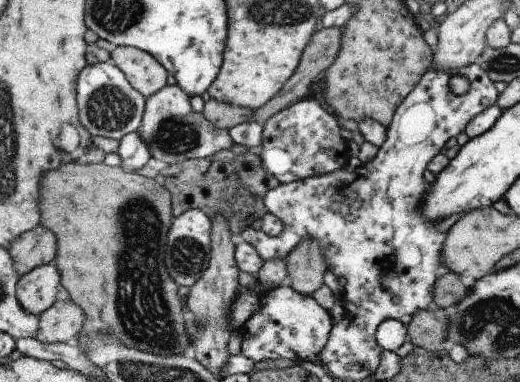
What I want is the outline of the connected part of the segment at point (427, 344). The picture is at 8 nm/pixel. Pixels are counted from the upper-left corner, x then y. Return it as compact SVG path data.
M429 307L424 312L418 312L406 325L406 338L409 343L426 352L440 351L442 339L446 339L446 317L444 308Z

